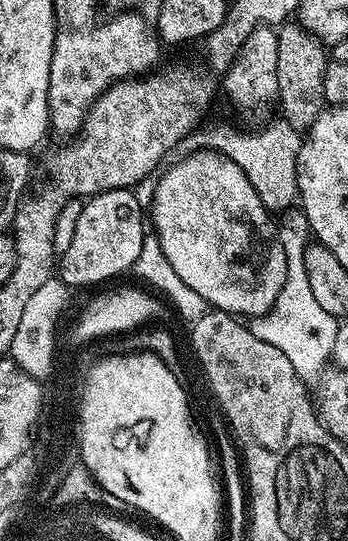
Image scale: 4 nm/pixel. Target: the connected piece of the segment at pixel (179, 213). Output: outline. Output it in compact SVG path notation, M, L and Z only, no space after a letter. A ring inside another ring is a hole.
M222 150L195 151L192 155L185 156L180 163L173 164L160 177L159 184L155 187L155 204L149 207L149 219L150 222L151 219L155 222L156 232L154 231L154 234L159 240L169 265L173 265L173 273L177 273L177 277L181 277L181 281L185 281L185 285L189 285L189 289L193 289L193 293L201 293L201 297L207 300L214 310L226 311L228 315L236 317L258 317L266 313L277 301L277 297L285 285L287 258L283 252L281 241L277 237L276 224L273 222L267 208L263 206L262 201L257 197L253 185L249 185L249 177L245 177L245 173L241 173L241 165L237 165L232 159L225 157Z

